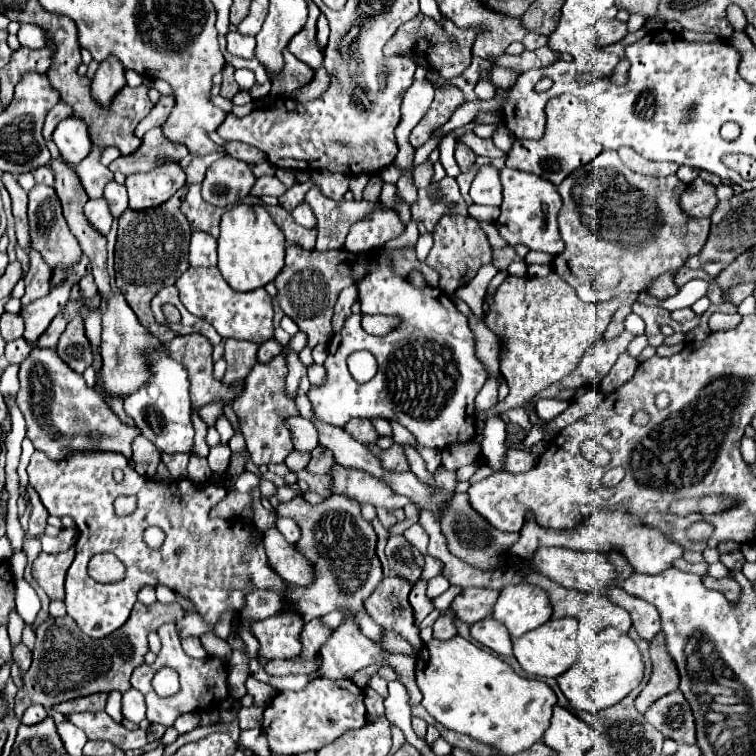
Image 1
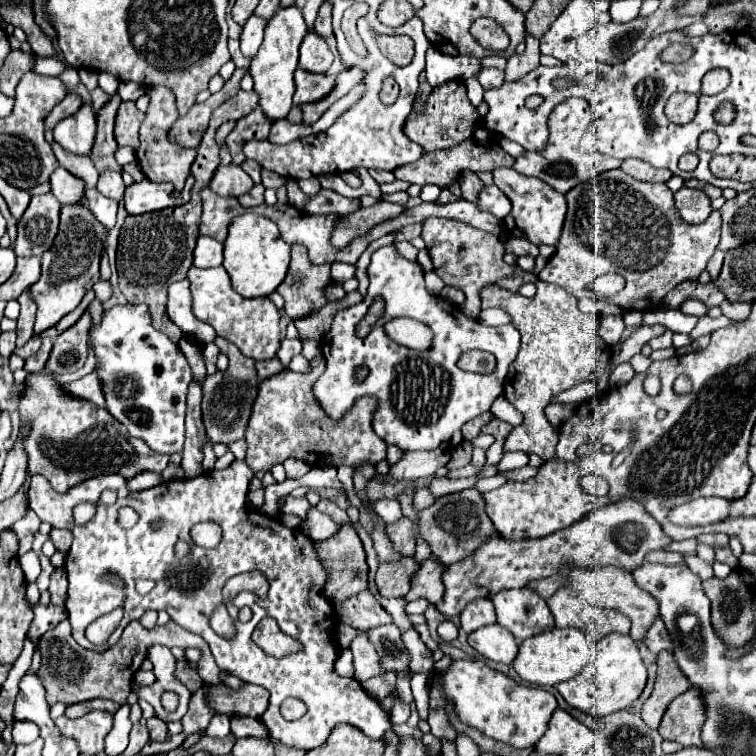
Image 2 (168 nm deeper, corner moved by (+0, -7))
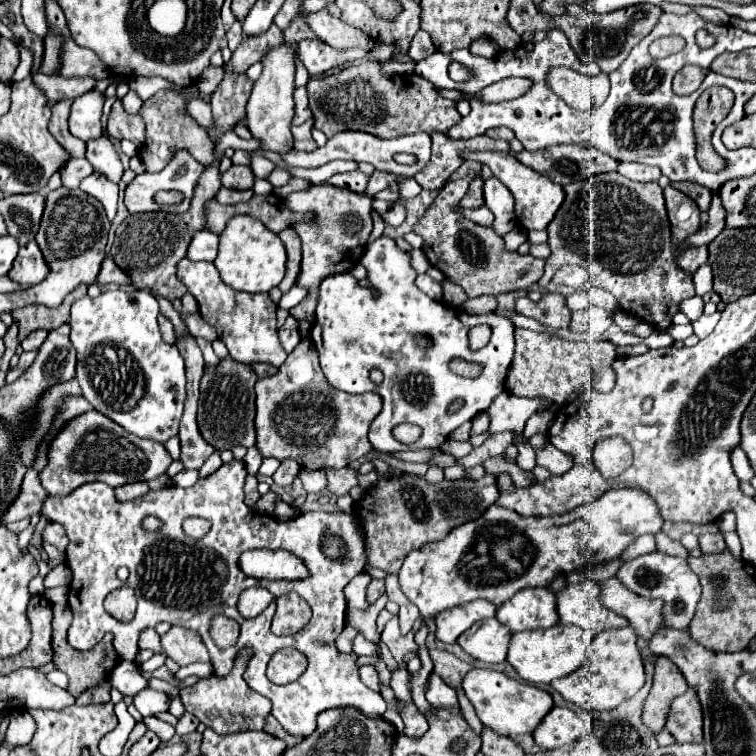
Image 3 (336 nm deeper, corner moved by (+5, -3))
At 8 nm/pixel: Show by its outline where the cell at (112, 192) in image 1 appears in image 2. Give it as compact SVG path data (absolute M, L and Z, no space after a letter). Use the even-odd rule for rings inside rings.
M105 170L99 174L99 182L97 182L97 190L117 202L123 200L123 192L125 192L125 184L121 180L121 172L113 172L113 170Z

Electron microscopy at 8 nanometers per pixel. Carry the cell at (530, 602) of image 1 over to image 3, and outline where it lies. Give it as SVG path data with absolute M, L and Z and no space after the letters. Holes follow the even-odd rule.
M524 588L496 608L496 618L512 634L550 628L558 622L554 592L550 588Z

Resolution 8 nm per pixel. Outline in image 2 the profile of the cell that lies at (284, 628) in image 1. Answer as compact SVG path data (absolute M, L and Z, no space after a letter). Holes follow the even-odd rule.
M235 460L225 470L205 472L193 480L163 482L157 488L133 494L127 490L127 482L119 474L85 480L71 488L67 494L55 492L39 474L31 476L29 506L33 508L33 512L43 522L49 522L53 528L67 528L73 534L73 546L65 558L69 580L69 598L65 608L71 622L71 636L87 650L105 652L119 640L123 628L129 622L139 620L143 612L165 610L173 622L207 640L215 662L223 672L229 672L243 682L259 684L271 694L269 708L261 720L267 726L269 734L279 742L301 750L313 750L327 740L329 732L337 724L357 726L369 738L379 740L387 730L393 728L389 712L379 700L371 698L355 678L343 678L335 672L335 660L339 656L339 642L335 640L337 616L333 610L325 610L327 606L323 602L317 602L325 598L321 596L321 590L325 588L329 576L317 560L313 540L299 528L287 528L285 524L281 524L279 518L267 514L255 514L255 518L251 518L251 514L247 514L247 490L251 478L253 470L239 460ZM103 490L117 490L115 504L99 502ZM81 502L97 504L97 512L87 524L77 526L73 520L73 508ZM123 506L129 506L139 514L139 522L131 530L123 530L117 524L117 514ZM153 520L161 520L163 526L159 530L153 530ZM205 520L217 522L223 528L223 540L217 548L211 550L195 546L189 536L191 526ZM179 540L191 546L191 552L185 558L175 556L175 544ZM253 570L259 570L269 580L267 598L259 598L253 592L239 592L233 600L225 602L225 582L237 574ZM107 574L115 574L117 578L121 578L121 584L105 582ZM135 578L149 578L155 582L155 588L149 594L141 596L135 590ZM219 604L225 604L231 618L235 620L237 636L233 640L211 638L209 616L211 610L215 610ZM245 606L251 608L253 616L249 622L239 622L237 612ZM115 608L123 610L123 620L117 632L113 632L103 646L91 644L85 638L85 628L93 620L109 614ZM265 616L275 618L279 630L295 638L303 648L283 658L265 654L251 640L253 628ZM289 696L299 698L307 704L307 714L303 718L285 720L281 716L279 706Z

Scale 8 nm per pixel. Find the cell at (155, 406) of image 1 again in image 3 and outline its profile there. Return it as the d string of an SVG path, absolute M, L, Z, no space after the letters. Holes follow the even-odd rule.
M102 292L98 298L84 296L72 304L70 314L70 340L78 352L78 364L76 364L76 376L82 388L84 398L94 406L94 410L102 412L126 432L132 432L140 438L156 440L160 444L168 442L178 432L178 422L184 408L186 398L186 376L184 376L184 358L180 356L178 348L174 344L168 344L160 336L158 328L158 300L148 292ZM138 384L144 386L144 396L138 400Z

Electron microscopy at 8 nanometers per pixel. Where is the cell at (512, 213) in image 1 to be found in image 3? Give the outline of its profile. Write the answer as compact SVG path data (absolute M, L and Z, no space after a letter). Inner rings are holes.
M470 152L466 154L466 160L476 160L480 164L486 164L492 174L512 192L516 200L516 220L522 228L526 230L546 230L546 226L552 222L554 214L558 212L562 200L564 200L564 190L562 186L554 184L550 178L534 172L532 168L520 164L514 156L504 154L504 152Z

